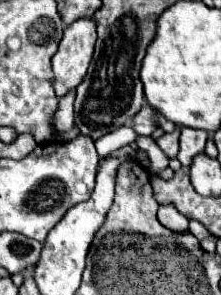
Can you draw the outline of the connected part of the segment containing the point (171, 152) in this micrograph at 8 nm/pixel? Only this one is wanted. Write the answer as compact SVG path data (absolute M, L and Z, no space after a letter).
M176 128L174 132L164 134L164 136L160 136L160 138L156 140L158 146L166 152L168 158L176 158L176 154L178 154L178 136L180 136L180 128Z

